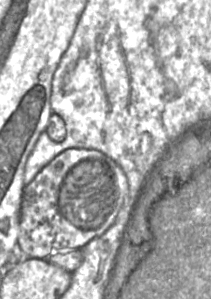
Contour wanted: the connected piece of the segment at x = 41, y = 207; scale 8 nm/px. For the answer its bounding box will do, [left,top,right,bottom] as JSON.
[17,149,128,259]

